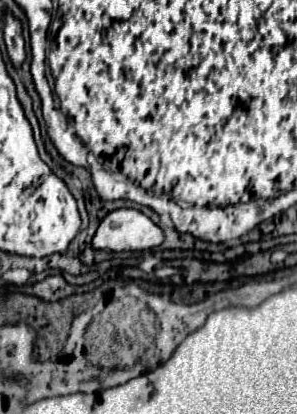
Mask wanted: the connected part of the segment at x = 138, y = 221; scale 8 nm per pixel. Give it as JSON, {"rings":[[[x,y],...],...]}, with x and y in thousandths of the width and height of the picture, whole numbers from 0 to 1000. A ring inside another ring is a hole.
{"rings":[[[401,502],[333,536],[306,594],[313,604],[455,609],[522,599],[542,585],[549,556],[508,527],[448,502]]]}

